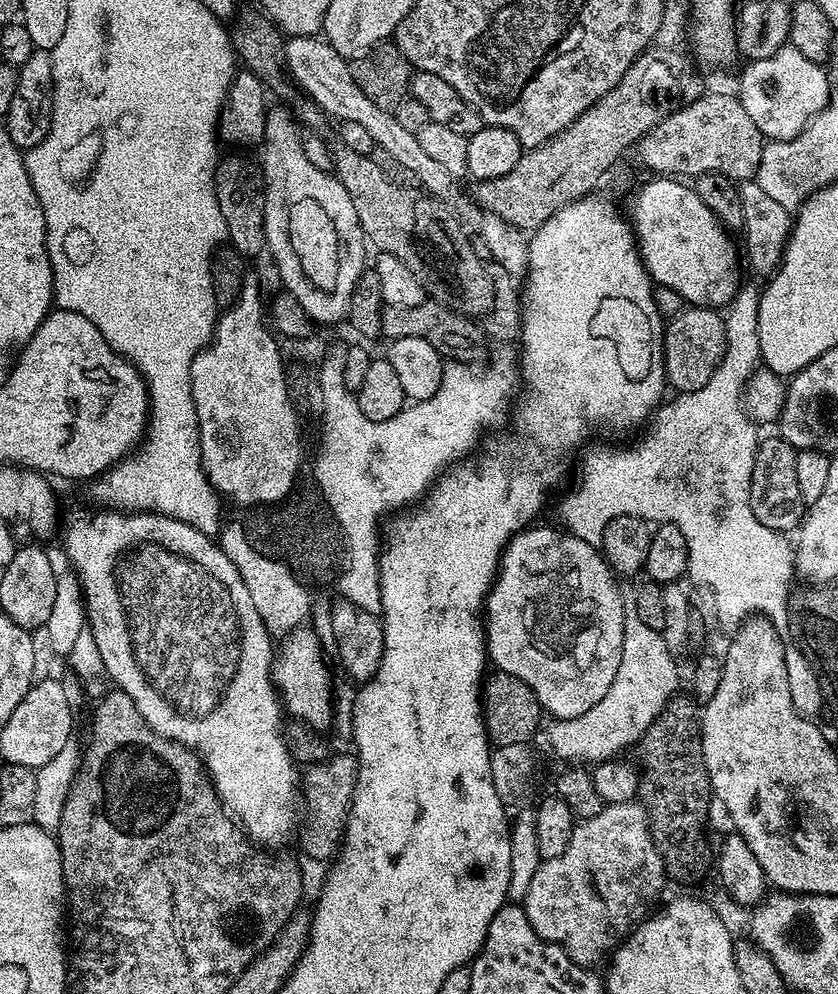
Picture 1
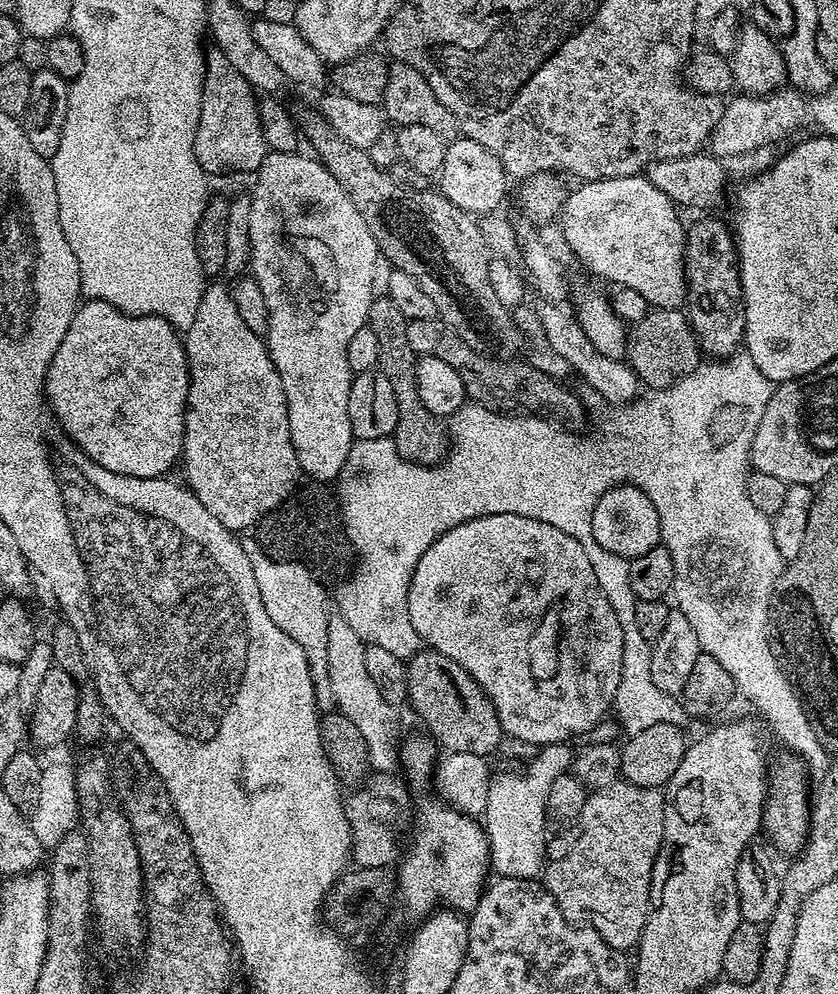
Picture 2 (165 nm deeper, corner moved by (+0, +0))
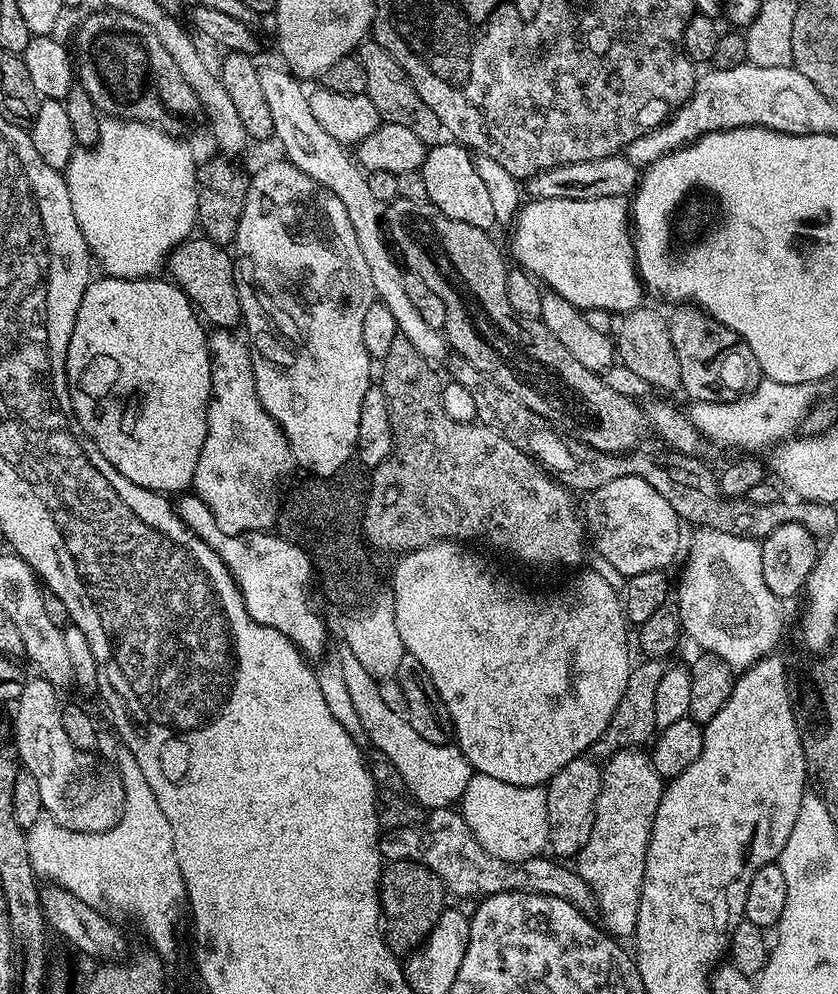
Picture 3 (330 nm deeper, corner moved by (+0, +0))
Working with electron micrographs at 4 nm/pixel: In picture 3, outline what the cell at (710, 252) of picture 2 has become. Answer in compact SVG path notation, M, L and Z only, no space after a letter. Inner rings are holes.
M680 302L666 319L674 354L678 354L680 388L693 401L726 402L747 396L761 387L762 373L754 350L734 330L727 328L695 304Z

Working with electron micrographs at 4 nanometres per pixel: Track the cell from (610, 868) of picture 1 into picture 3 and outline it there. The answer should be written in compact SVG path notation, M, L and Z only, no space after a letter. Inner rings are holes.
M640 748L618 750L603 761L594 826L586 846L575 857L574 867L596 895L599 923L613 937L631 937L636 931L646 850L665 787L658 770L654 770L651 755Z

